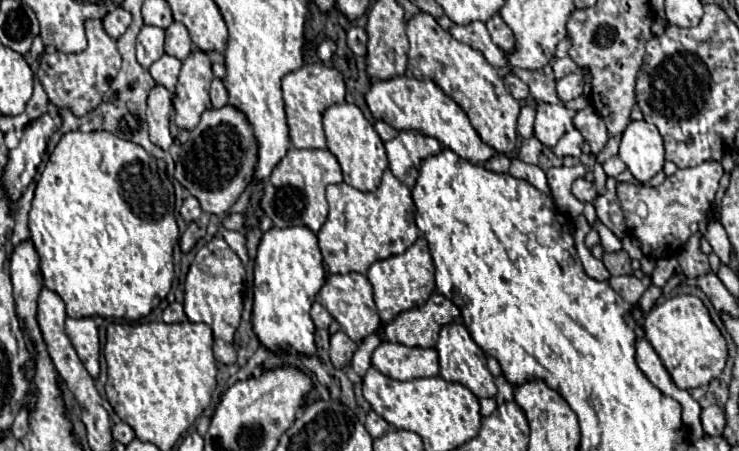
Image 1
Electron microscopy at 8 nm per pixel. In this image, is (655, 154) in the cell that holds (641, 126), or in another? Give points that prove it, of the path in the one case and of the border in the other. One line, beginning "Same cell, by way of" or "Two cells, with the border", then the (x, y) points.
Same cell, by way of (642, 143), (648, 154)

